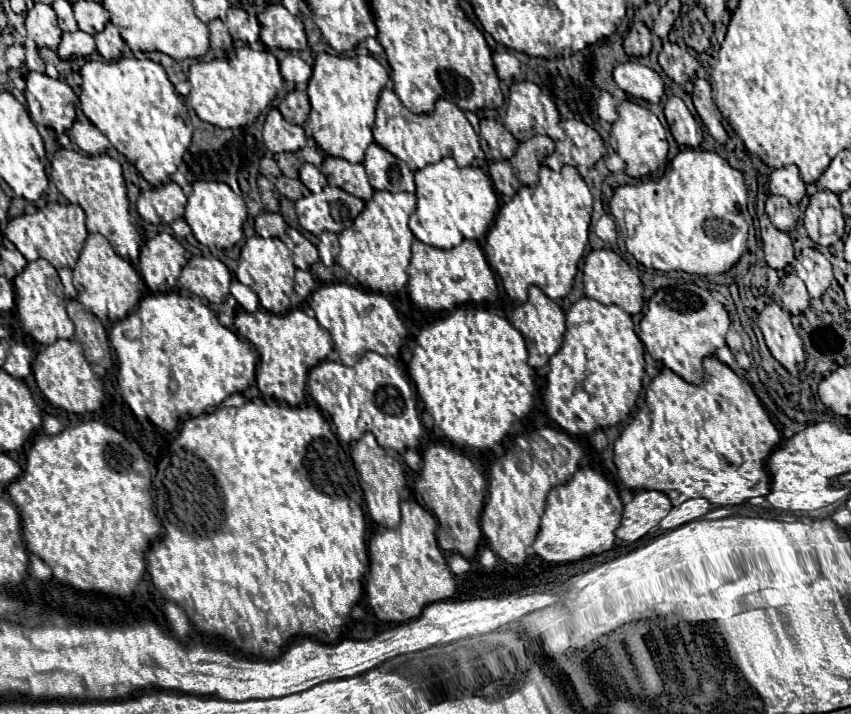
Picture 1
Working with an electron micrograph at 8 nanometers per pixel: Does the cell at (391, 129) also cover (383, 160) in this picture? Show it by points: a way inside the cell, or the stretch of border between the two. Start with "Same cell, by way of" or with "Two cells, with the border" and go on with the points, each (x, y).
Two cells, with the border (374, 142), (383, 147), (385, 151), (389, 151), (397, 159), (404, 161), (407, 167), (414, 172)

